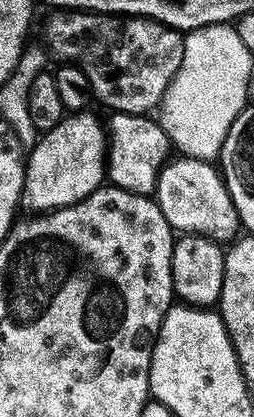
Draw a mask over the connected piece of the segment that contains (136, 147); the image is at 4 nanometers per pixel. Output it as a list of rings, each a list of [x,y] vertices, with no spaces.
[[[118,113],[111,116],[109,130],[108,179],[118,189],[143,197],[153,196],[164,166],[172,157],[172,141],[165,129],[151,116],[131,116]]]

